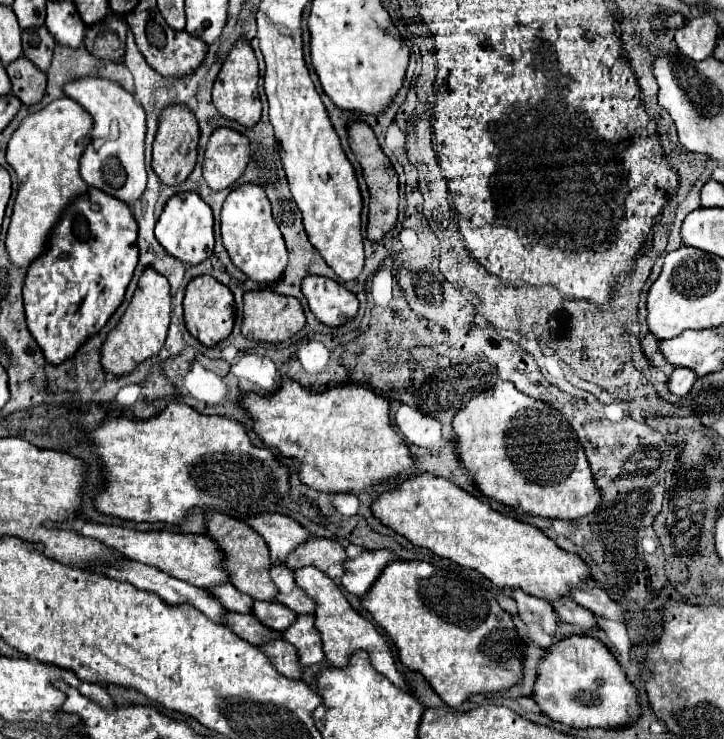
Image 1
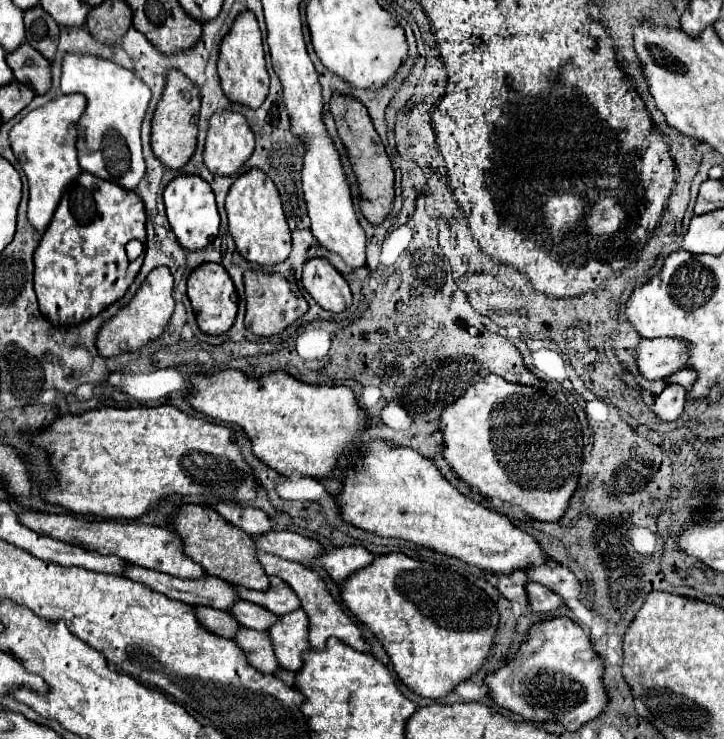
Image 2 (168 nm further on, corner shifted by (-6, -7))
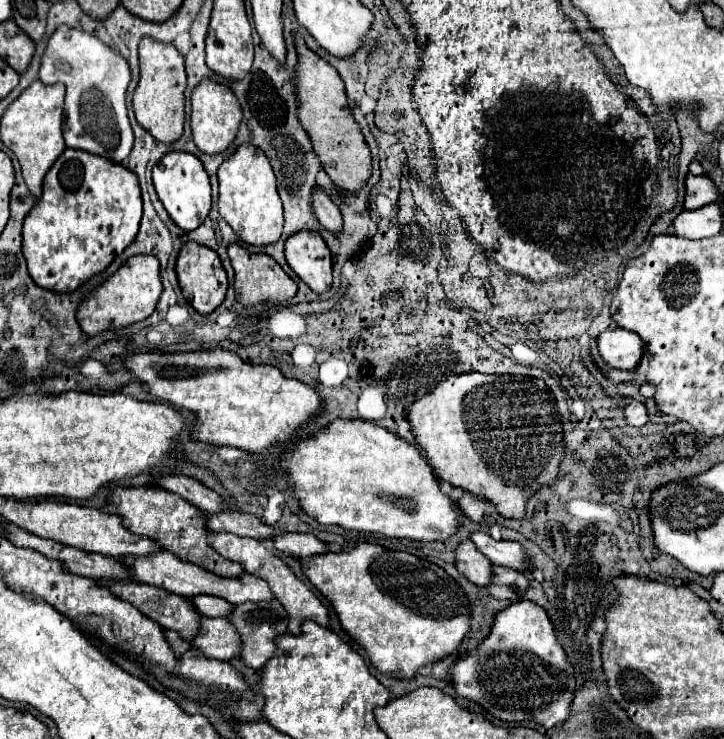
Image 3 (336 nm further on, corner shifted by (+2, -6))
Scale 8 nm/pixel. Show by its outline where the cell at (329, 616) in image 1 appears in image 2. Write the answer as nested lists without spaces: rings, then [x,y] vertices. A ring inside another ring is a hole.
[[[258,551],[258,557],[260,557],[260,563],[266,571],[266,575],[278,575],[280,579],[284,579],[292,591],[298,595],[298,599],[302,601],[302,609],[306,611],[308,619],[310,619],[310,645],[318,651],[322,651],[326,647],[326,639],[328,637],[336,637],[340,639],[342,643],[348,643],[352,649],[356,651],[372,651],[370,643],[362,637],[362,631],[360,627],[352,621],[352,617],[348,617],[342,609],[342,605],[332,597],[332,593],[328,591],[324,579],[314,571],[314,569],[308,569],[300,563],[294,563],[294,561],[286,561],[286,559],[280,559],[276,555],[270,555],[270,553],[262,553]]]

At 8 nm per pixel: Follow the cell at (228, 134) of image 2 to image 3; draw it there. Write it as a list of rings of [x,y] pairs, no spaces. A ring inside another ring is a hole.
[[[204,78],[202,82],[198,82],[192,88],[190,104],[192,104],[190,120],[192,120],[192,134],[194,134],[196,146],[208,154],[224,152],[236,138],[236,132],[238,132],[238,126],[242,120],[240,104],[238,104],[236,96],[232,96],[232,90],[224,84],[210,80],[210,78]]]

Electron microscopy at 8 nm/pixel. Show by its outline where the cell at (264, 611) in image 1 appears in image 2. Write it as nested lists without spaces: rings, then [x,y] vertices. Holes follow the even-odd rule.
[[[248,601],[236,603],[230,609],[230,613],[236,617],[236,621],[240,621],[240,625],[244,625],[248,629],[256,629],[256,631],[268,631],[270,625],[276,621],[274,613],[268,613],[264,607],[252,605]]]

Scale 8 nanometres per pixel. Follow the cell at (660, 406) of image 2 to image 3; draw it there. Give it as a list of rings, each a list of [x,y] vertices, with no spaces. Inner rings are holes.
[[[628,400],[626,406],[624,406],[624,416],[626,416],[626,422],[628,426],[634,426],[634,428],[640,428],[648,422],[648,414],[646,414],[646,408],[644,404],[640,404],[638,400]]]

